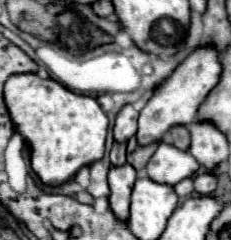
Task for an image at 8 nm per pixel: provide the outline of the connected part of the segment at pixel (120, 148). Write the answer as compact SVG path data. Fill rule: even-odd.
M115 143L111 149L111 163L125 165L127 163L127 143Z

